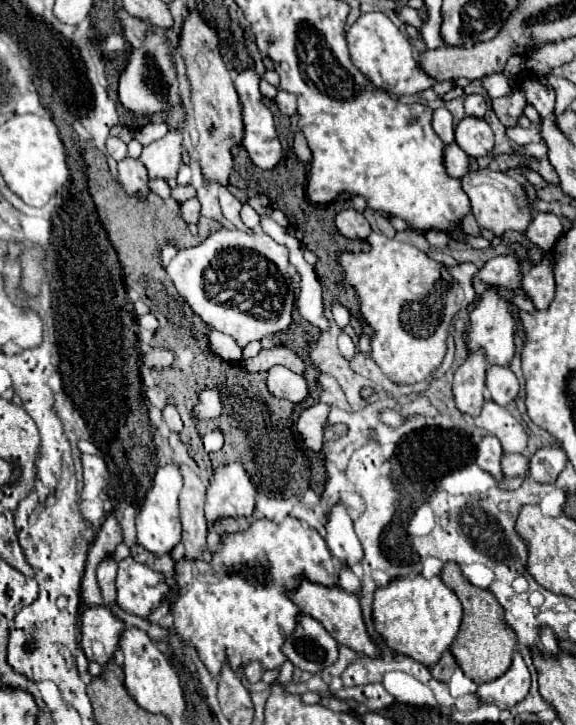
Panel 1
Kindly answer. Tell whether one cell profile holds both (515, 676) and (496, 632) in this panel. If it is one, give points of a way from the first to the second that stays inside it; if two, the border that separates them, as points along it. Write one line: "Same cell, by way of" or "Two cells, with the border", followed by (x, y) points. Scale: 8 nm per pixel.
Two cells, with the border (478, 685), (495, 680), (495, 678), (505, 674), (509, 666), (511, 666), (514, 653), (518, 649)

